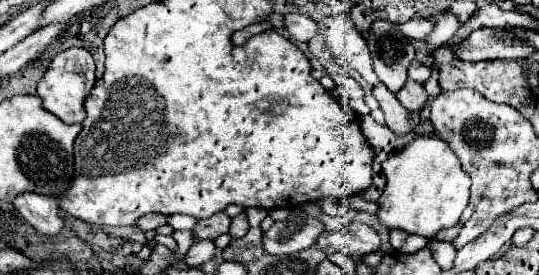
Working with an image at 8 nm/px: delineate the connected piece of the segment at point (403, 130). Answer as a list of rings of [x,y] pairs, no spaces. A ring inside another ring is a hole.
[[[376,84],[372,88],[372,94],[378,100],[378,104],[380,104],[380,108],[386,116],[386,126],[396,136],[404,136],[404,134],[412,132],[418,126],[420,114],[418,112],[408,112],[384,84]]]

